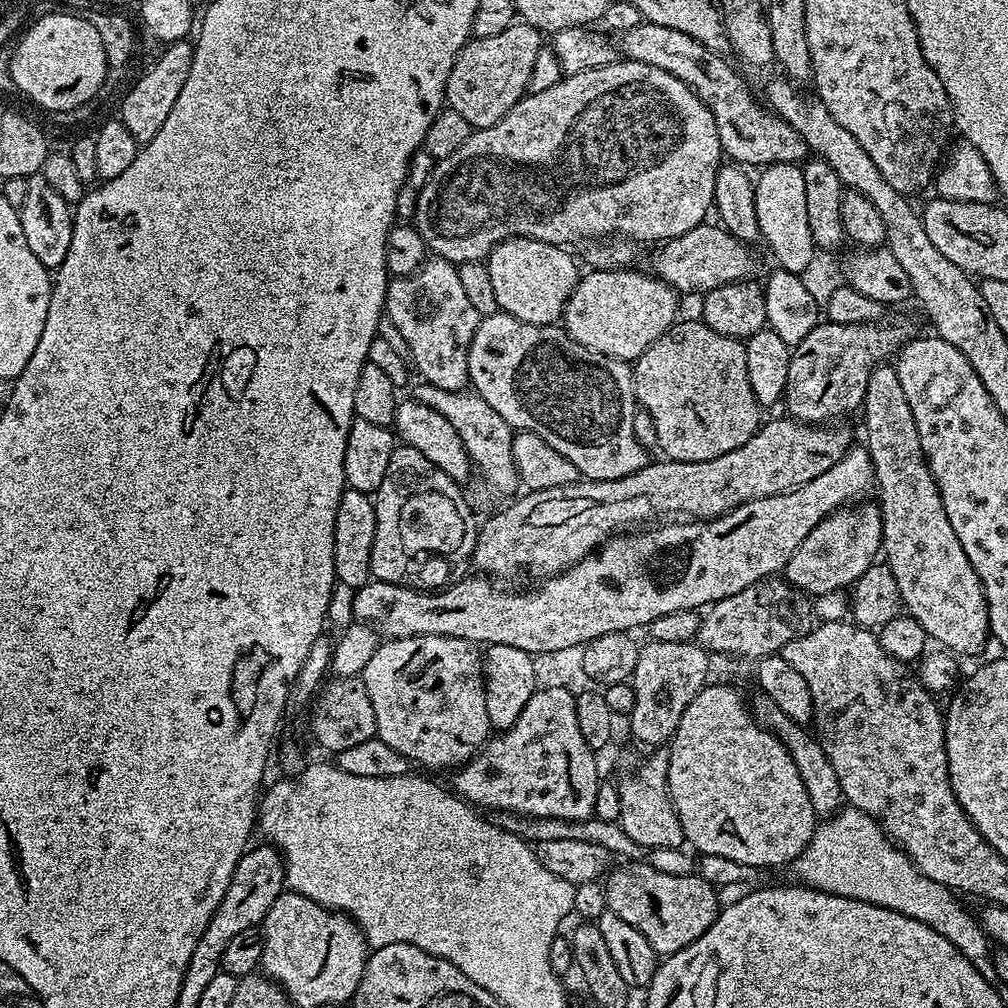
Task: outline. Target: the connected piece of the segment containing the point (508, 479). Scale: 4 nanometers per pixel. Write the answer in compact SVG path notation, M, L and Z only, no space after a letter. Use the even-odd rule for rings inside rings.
M420 382L420 385L414 388L410 392L411 399L430 406L430 410L438 410L438 414L442 414L442 418L446 418L446 422L450 422L450 426L458 430L458 438L462 438L462 446L468 452L468 459L474 462L475 471L477 473L480 471L480 485L476 488L477 501L475 500L475 503L500 506L509 498L515 497L516 488L521 487L521 482L514 466L512 450L514 429L505 422L502 414L498 414L494 406L487 404L472 390L451 392L427 382Z

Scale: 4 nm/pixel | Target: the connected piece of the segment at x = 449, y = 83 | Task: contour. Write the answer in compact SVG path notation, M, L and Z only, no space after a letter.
M517 22L490 38L472 38L456 55L450 78L444 83L444 99L453 112L462 114L472 129L494 126L528 92L530 70L542 47L540 29Z

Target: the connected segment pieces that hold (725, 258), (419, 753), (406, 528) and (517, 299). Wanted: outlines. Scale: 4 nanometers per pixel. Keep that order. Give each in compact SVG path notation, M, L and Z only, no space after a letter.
M705 222L678 238L663 241L652 256L654 276L680 294L703 294L730 282L749 279L753 275L749 245L741 237L731 236L724 227L713 224Z
M411 636L401 640L385 639L374 650L370 662L366 662L362 679L366 686L366 694L370 694L370 706L374 706L376 736L382 742L386 742L386 746L391 746L393 750L398 750L398 754L402 754L413 765L421 764L424 768L448 768L447 770L455 770L465 764L467 760L472 759L490 739L488 715L486 714L486 694L484 693L482 652L471 640L450 638L449 636Z
M400 444L397 446L394 450L394 454L390 454L390 466L386 466L386 478L382 478L382 486L378 486L378 490L374 494L374 503L376 506L376 529L374 530L374 546L370 550L370 570L372 571L372 579L381 580L382 582L390 582L391 584L400 584L403 588L418 588L421 590L443 590L447 588L449 584L453 583L454 577L457 575L455 572L458 571L464 563L467 565L469 561L471 561L472 552L476 549L476 537L478 535L478 519L476 520L475 514L472 513L473 505L470 503L470 500L470 505L468 505L468 500L464 497L464 492L460 488L463 487L461 487L457 481L452 480L442 470L438 470L438 466L434 466L434 462L430 462L430 458L425 458L424 455L418 454L418 450L414 450L409 444Z
M512 236L504 240L488 256L487 265L490 270L490 283L494 286L494 298L498 298L501 312L509 312L514 318L531 324L556 324L564 315L564 307L578 281L576 260L567 247L550 242L538 242L534 238Z

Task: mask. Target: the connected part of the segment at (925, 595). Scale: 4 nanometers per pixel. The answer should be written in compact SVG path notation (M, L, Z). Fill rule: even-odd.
M891 363L878 365L870 374L862 405L863 412L864 436L868 439L866 447L872 459L872 469L876 472L875 487L878 492L880 488L878 507L882 518L882 556L894 574L894 582L898 582L903 611L914 617L918 626L926 630L929 641L936 643L937 640L941 649L960 658L979 657L990 637L984 587L980 584L974 566L970 566L970 558L966 558L966 550L962 550L962 542L958 542L958 534L954 534L954 526L950 526L950 518L946 518L940 491L934 482L932 471L928 469L928 458L922 450L910 402L906 402L902 382L898 382L898 374Z

